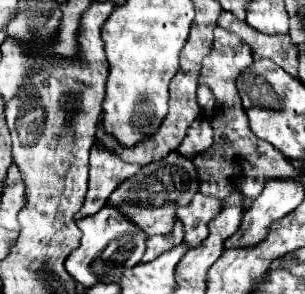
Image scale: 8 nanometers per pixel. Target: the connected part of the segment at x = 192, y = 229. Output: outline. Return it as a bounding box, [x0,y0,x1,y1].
[175,194,221,248]

